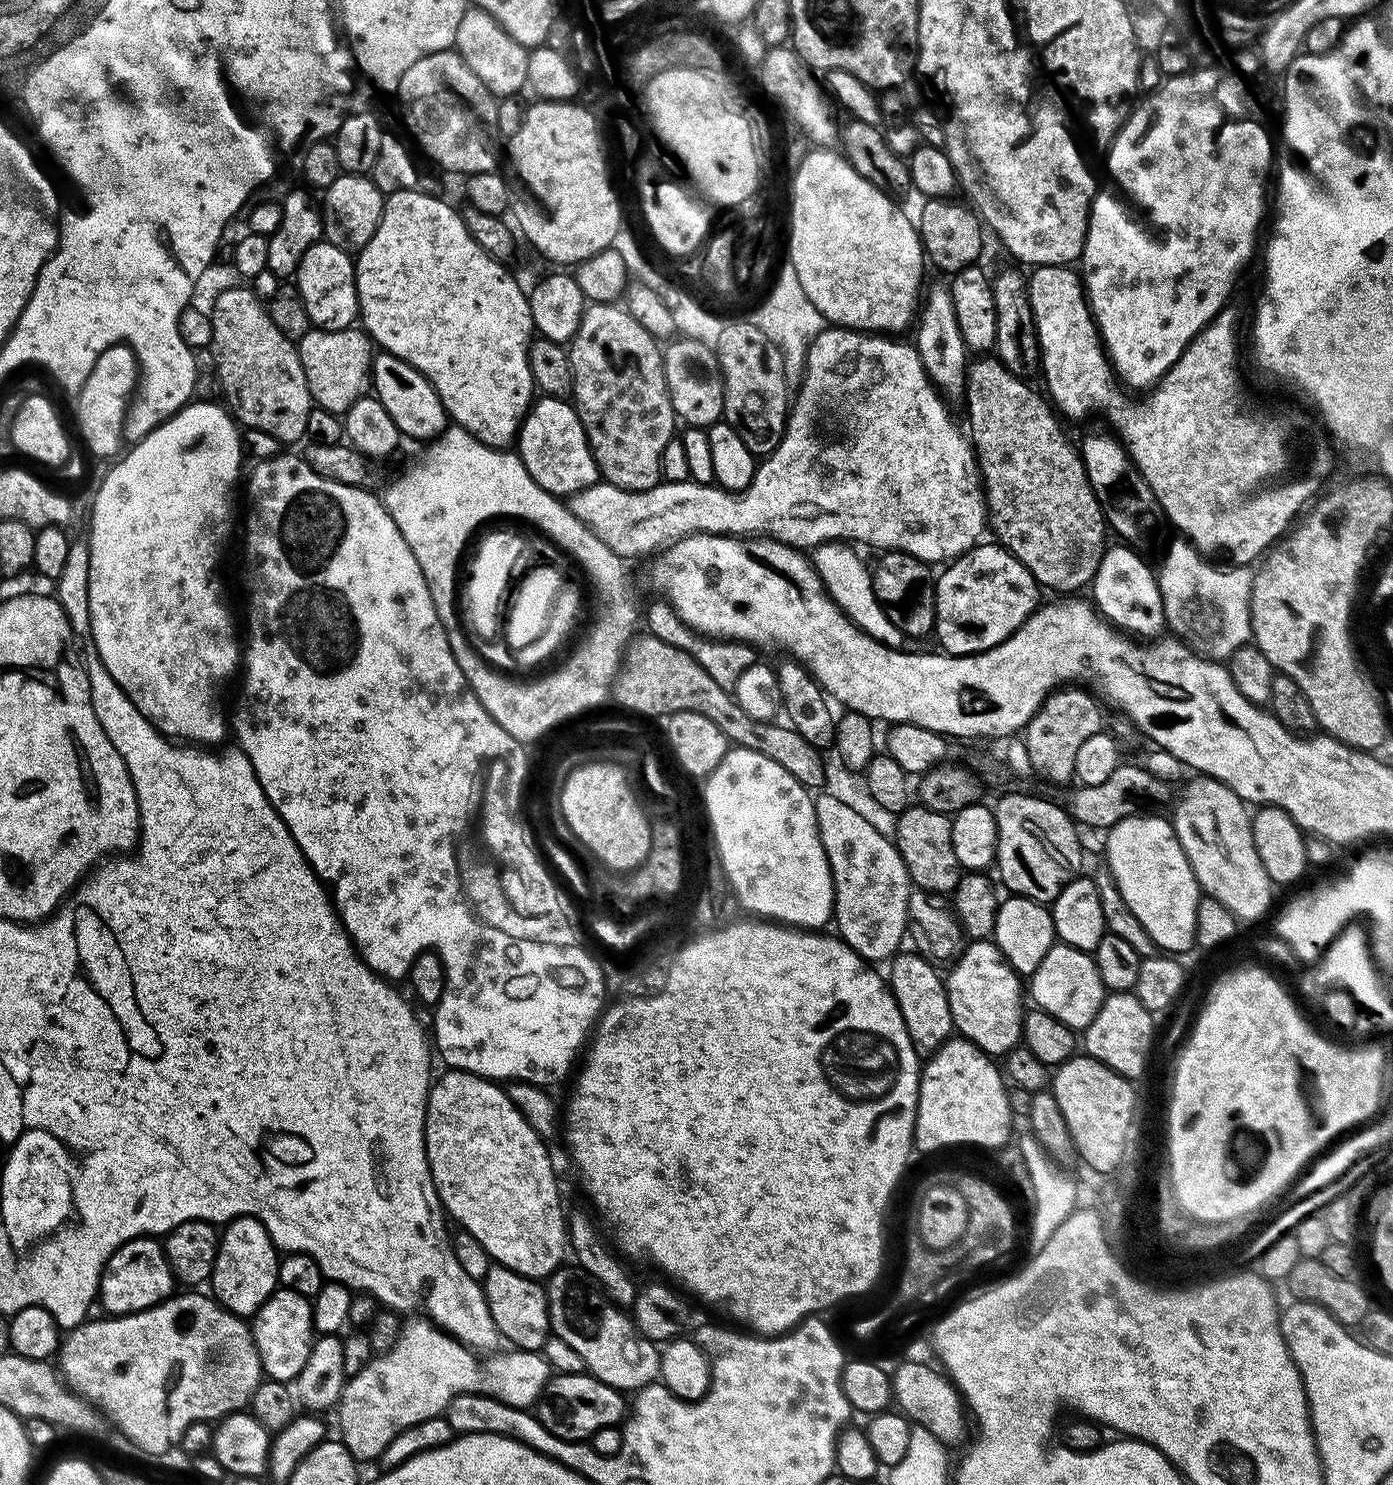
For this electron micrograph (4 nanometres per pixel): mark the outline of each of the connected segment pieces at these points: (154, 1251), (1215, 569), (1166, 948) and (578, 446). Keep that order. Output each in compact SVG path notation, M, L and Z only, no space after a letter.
M141 1238L126 1242L108 1260L108 1265L100 1276L99 1303L104 1303L105 1313L112 1316L129 1316L132 1312L141 1312L147 1308L153 1308L156 1304L164 1303L164 1300L173 1295L174 1277L172 1267L168 1265L168 1259L164 1253L161 1241L156 1238Z
M1176 538L1169 546L1160 568L1158 564L1167 631L1205 660L1231 661L1233 654L1252 640L1252 577L1253 573L1247 567L1217 566L1201 556L1193 544L1183 538Z
M1137 814L1118 822L1107 829L1108 863L1106 869L1121 892L1126 906L1133 912L1134 918L1144 927L1146 934L1153 940L1157 949L1168 954L1180 954L1196 944L1196 915L1202 899L1200 883L1190 870L1190 862L1178 842L1176 832L1167 819L1152 814Z
M560 398L537 399L524 414L516 439L516 450L527 473L536 485L558 498L589 488L601 477L576 409L564 403Z

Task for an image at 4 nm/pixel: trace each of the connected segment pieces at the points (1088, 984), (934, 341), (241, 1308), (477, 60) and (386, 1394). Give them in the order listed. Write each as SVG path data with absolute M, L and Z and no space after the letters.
M1054 943L1036 972L1031 975L1030 983L1031 1003L1043 1012L1054 1014L1058 1022L1070 1026L1073 1030L1088 1028L1104 1005L1106 989L1102 978L1098 978L1095 959L1087 952L1071 948L1069 944Z
M932 288L928 297L923 297L916 316L916 340L914 347L930 382L949 400L961 399L966 389L966 347L958 331L953 307L950 305L949 289Z
M237 1216L223 1225L210 1281L210 1292L215 1301L238 1317L251 1318L272 1297L277 1287L278 1249L266 1226L252 1216Z
M479 6L473 7L464 17L462 44L463 40L465 48L463 51L466 53L468 63L476 71L478 78L482 78L482 82L493 97L512 98L520 94L516 92L526 88L529 49L520 44L491 13Z
M427 1318L409 1320L412 1321L409 1324L407 1321L403 1325L398 1343L390 1351L369 1360L368 1365L361 1372L347 1377L344 1385L344 1391L338 1403L338 1411L340 1410L338 1436L348 1448L348 1453L357 1462L379 1461L382 1450L386 1450L386 1446L390 1446L390 1442L395 1436L402 1434L402 1430L426 1418L441 1415L447 1409L448 1403L463 1392L478 1392L485 1396L492 1396L495 1400L501 1400L503 1404L528 1410L540 1399L540 1391L548 1384L550 1369L540 1352L501 1351L499 1354L489 1355L485 1359L489 1360L483 1364L479 1360L481 1357L473 1349L448 1335L443 1328L437 1328L431 1320Z

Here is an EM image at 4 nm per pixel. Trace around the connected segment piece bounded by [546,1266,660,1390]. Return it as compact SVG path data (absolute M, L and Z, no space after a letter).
M561 1266L547 1277L548 1327L582 1357L585 1369L611 1388L639 1390L660 1374L660 1348L632 1323L627 1311L616 1307L587 1273Z

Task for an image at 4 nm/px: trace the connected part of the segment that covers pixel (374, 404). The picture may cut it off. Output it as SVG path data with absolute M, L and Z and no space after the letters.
M356 326L335 330L308 330L299 337L298 351L313 401L324 411L333 414L341 414L349 407L348 413L342 416L343 435L361 456L373 458L372 456L390 455L402 443L402 437L380 400L356 400L363 394L364 388L366 392L370 384L370 365L374 352L373 349L368 349L368 344L370 345L369 337Z

